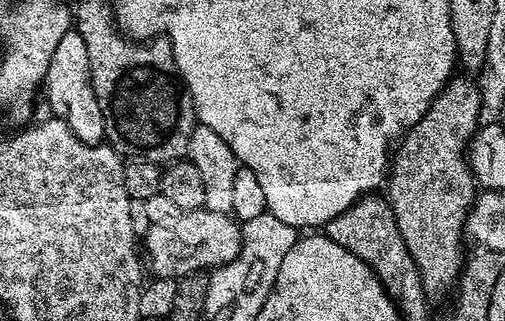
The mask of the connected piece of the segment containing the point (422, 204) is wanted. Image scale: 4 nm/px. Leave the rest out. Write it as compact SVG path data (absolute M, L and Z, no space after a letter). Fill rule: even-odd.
M460 75L452 76L448 81L447 86L433 99L431 110L424 115L413 126L403 134L401 140L398 142L397 148L394 150L393 156L389 161L389 182L386 184L385 191L389 196L391 202L391 209L395 212L397 219L397 227L401 231L401 239L405 243L407 253L413 259L413 263L419 269L421 275L421 283L423 289L426 291L428 298L435 299L435 297L443 297L447 292L454 290L461 280L463 266L465 264L465 256L463 257L463 241L465 242L465 230L467 228L467 214L471 212L471 206L475 204L477 196L477 186L475 184L475 177L471 173L471 162L467 160L467 150L471 143L471 138L479 132L481 128L481 120L479 116L483 113L483 97L479 94L479 89L471 81L466 81Z

